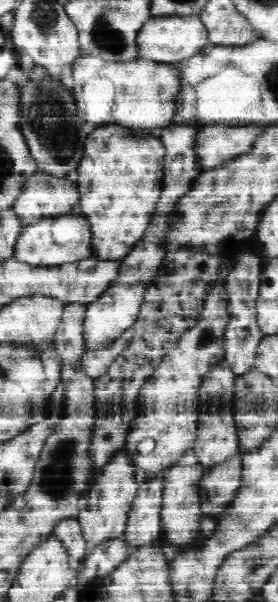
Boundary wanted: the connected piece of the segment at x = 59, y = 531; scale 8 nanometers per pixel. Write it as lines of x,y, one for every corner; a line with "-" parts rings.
77,517
62,518
63,520
53,528
53,535
66,548
69,566
74,572
80,566
82,558
89,552
86,540
82,536
82,527

